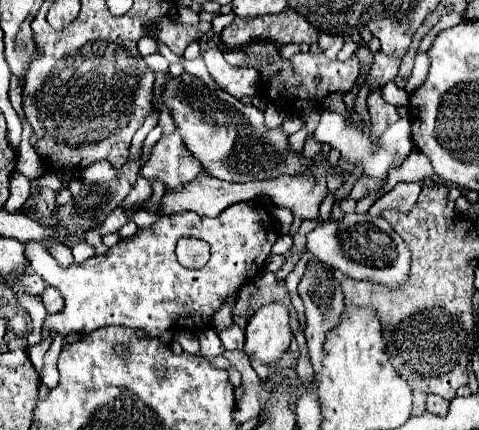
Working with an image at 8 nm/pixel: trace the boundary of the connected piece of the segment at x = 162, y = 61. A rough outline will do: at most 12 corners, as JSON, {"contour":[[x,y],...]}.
{"contour":[[159,53],[145,57],[155,73],[167,73],[169,61]]}

